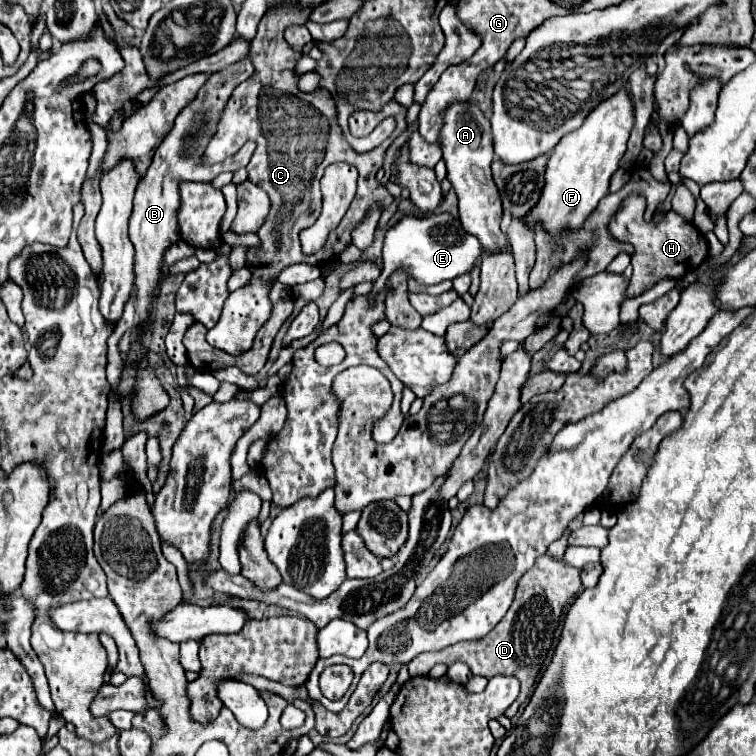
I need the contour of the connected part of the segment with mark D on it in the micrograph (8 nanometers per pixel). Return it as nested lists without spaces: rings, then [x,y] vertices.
[[[547,554],[541,556],[535,566],[519,580],[515,600],[509,608],[509,612],[503,616],[503,620],[481,640],[477,642],[457,642],[445,650],[437,652],[423,652],[415,656],[407,666],[411,676],[425,676],[437,662],[453,664],[453,662],[465,662],[475,676],[515,676],[521,682],[521,694],[519,698],[506,710],[505,716],[512,718],[519,710],[523,702],[527,702],[535,690],[537,676],[549,666],[553,650],[555,650],[555,634],[559,630],[563,608],[569,606],[577,594],[583,590],[581,584],[581,572],[573,566],[567,566],[563,562],[551,560]]]

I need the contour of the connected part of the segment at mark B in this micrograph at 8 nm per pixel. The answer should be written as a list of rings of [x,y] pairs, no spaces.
[[[243,58],[235,64],[231,64],[225,70],[219,70],[215,74],[209,76],[209,80],[205,82],[205,86],[199,90],[199,94],[193,98],[193,102],[189,106],[185,106],[179,116],[175,118],[175,124],[171,128],[171,132],[167,134],[167,138],[159,144],[159,148],[155,150],[153,162],[149,166],[149,170],[145,172],[143,180],[139,182],[137,190],[135,190],[135,202],[133,202],[133,214],[129,220],[129,238],[135,246],[135,286],[137,286],[137,314],[139,314],[139,326],[145,328],[149,318],[151,318],[151,308],[153,308],[153,294],[157,290],[157,284],[161,280],[161,260],[163,260],[163,252],[167,250],[167,246],[171,246],[173,242],[179,240],[179,226],[177,226],[177,218],[175,212],[179,210],[179,184],[183,180],[189,182],[209,182],[215,176],[219,176],[225,170],[239,170],[243,166],[249,164],[257,144],[255,142],[247,142],[243,144],[241,152],[237,152],[235,156],[227,158],[221,164],[215,166],[197,166],[199,158],[205,150],[205,144],[209,142],[215,124],[219,120],[219,112],[223,108],[223,104],[227,102],[227,98],[231,96],[233,88],[247,80],[253,74],[253,62],[249,62],[249,58]]]

